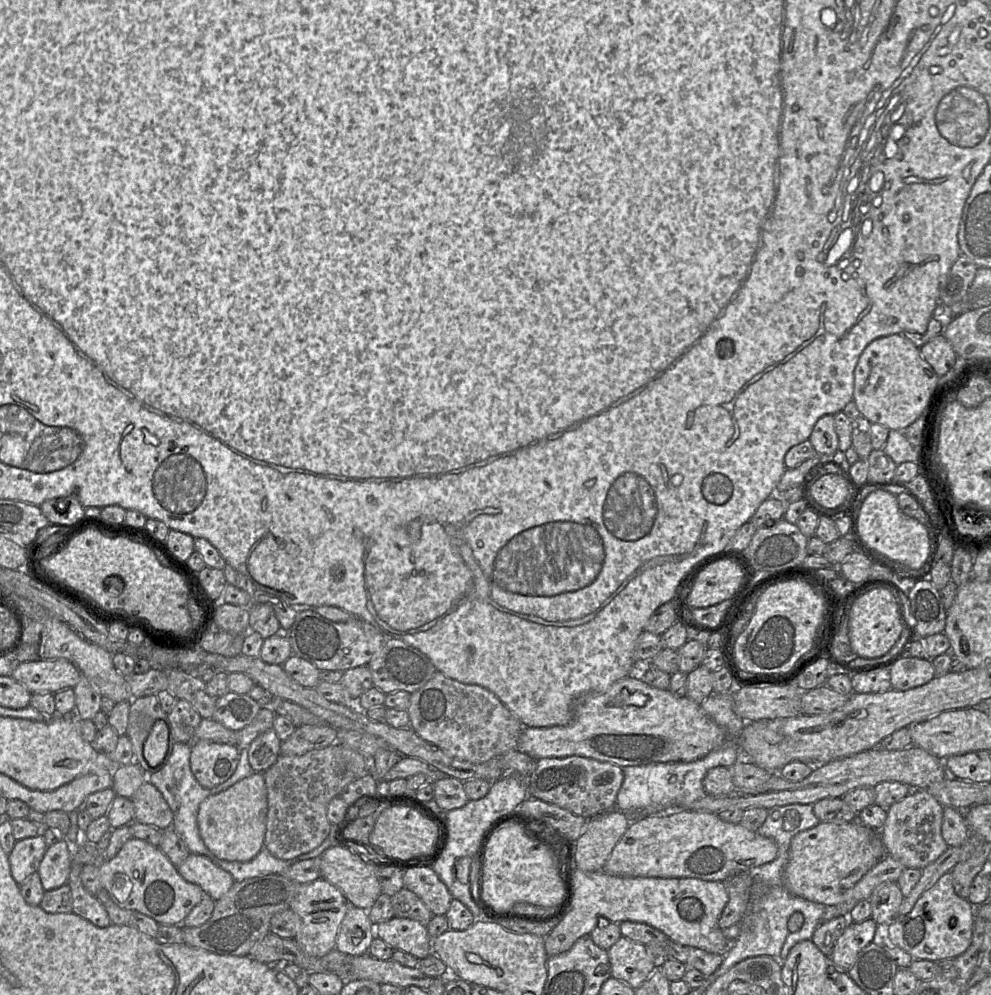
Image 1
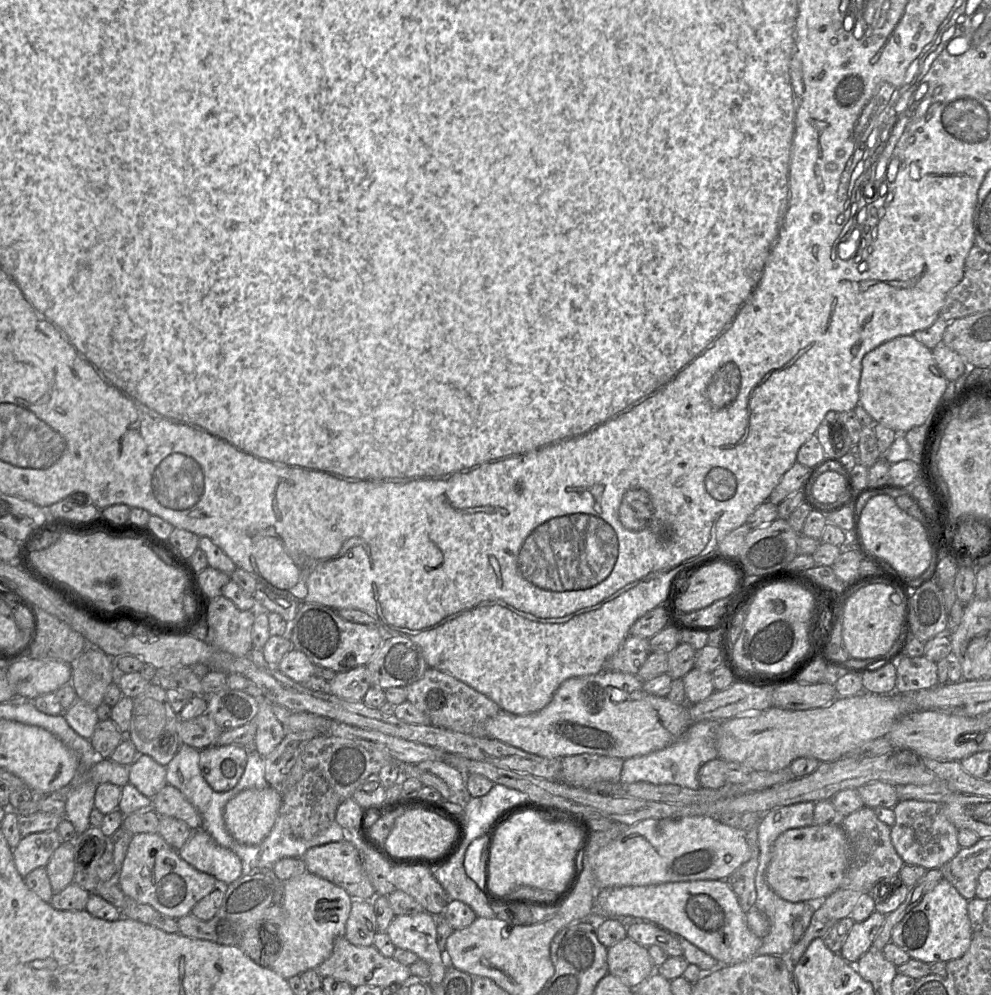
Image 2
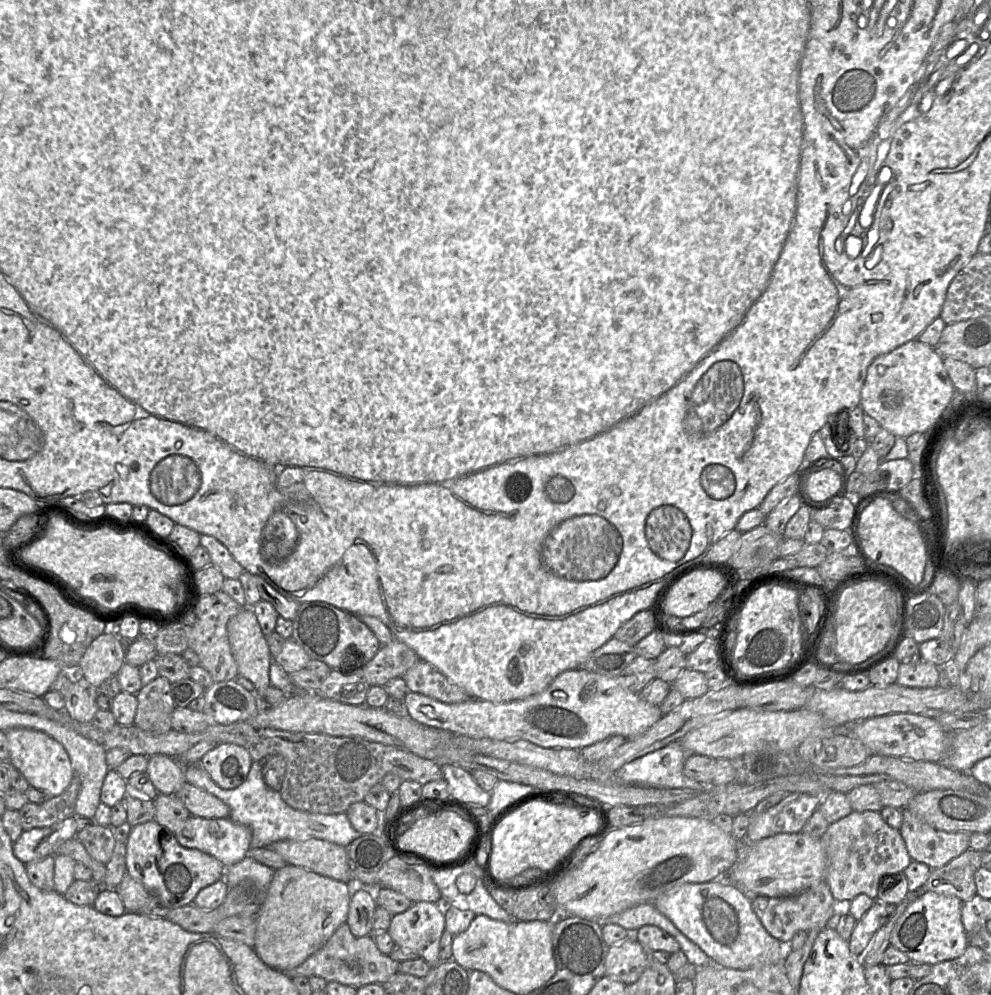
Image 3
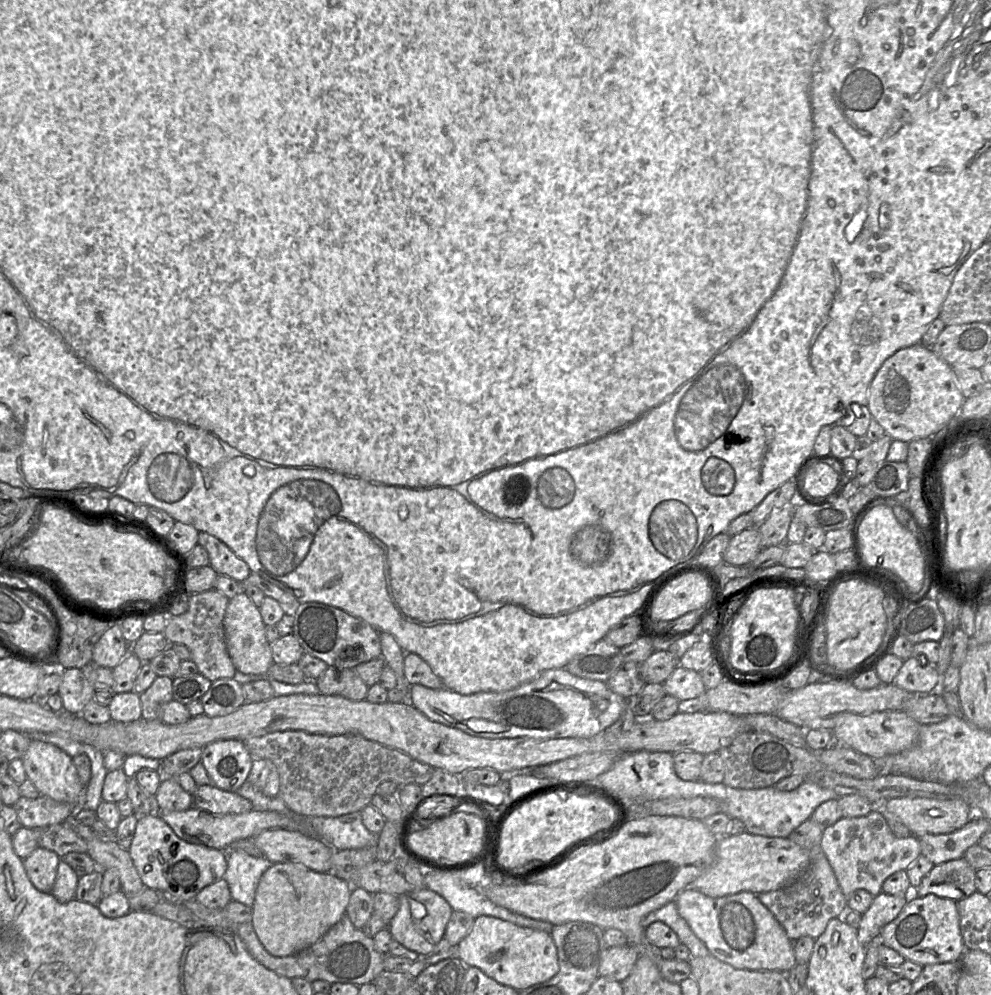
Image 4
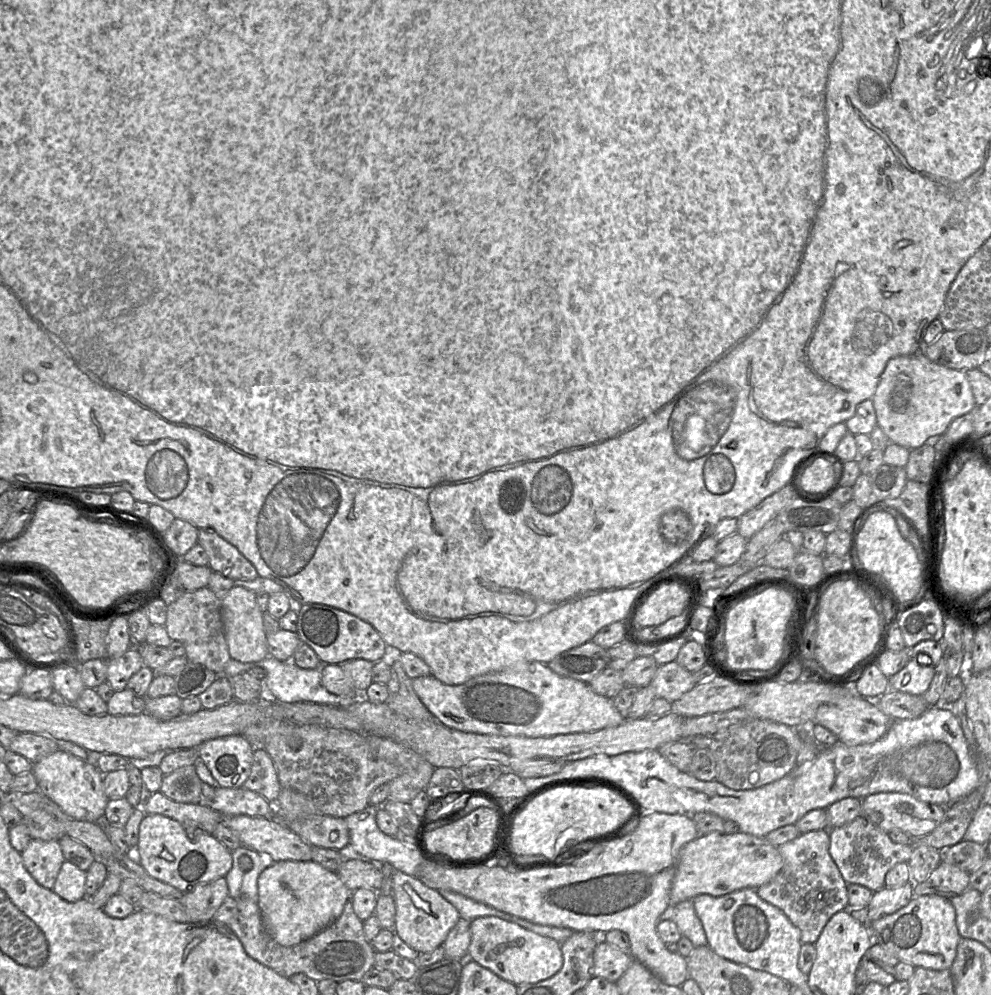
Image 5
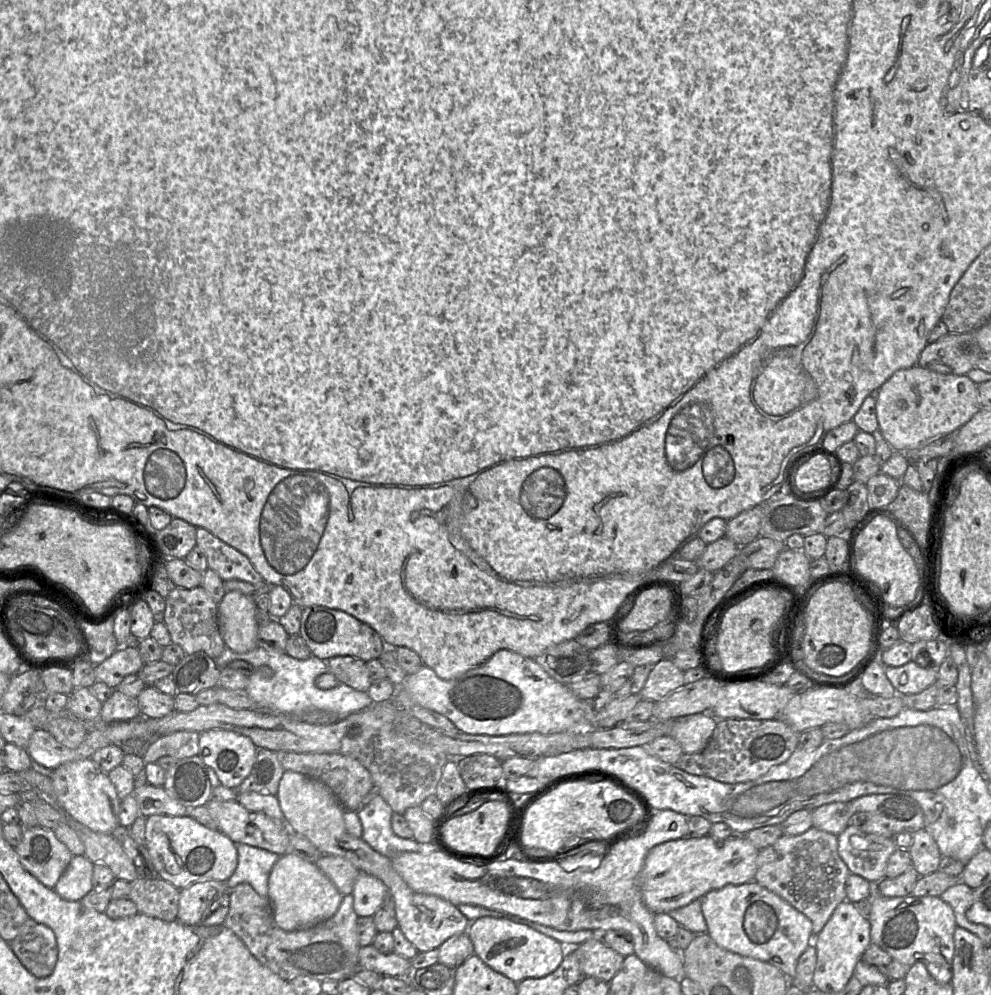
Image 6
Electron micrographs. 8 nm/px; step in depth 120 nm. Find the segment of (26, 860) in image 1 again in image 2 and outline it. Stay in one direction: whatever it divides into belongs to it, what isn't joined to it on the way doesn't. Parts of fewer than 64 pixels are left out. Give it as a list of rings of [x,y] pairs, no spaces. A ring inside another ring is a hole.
[[[57,830],[37,832],[22,837],[13,849],[13,860],[24,878],[39,867],[46,867],[54,851],[63,843]]]

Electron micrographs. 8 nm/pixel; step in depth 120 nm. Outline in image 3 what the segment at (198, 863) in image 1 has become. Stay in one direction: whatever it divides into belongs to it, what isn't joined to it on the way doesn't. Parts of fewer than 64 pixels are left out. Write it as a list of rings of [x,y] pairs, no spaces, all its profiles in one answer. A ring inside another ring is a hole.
[[[190,815],[174,836],[181,846],[198,849],[229,867],[248,855],[252,832],[230,818],[206,819]]]

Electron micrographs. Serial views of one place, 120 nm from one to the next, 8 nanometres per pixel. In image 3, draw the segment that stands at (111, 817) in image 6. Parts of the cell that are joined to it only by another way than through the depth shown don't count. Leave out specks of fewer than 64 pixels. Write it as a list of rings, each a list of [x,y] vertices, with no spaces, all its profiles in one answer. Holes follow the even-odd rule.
[[[12,728],[5,731],[11,766],[16,768],[31,787],[49,797],[63,793],[74,778],[70,758],[64,747],[48,734],[31,728]]]

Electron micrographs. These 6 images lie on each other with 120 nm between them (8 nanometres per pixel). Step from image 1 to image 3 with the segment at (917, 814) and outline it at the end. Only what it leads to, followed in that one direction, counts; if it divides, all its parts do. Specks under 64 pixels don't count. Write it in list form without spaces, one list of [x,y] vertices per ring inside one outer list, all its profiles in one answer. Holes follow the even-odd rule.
[[[907,808],[901,810],[903,822],[899,831],[913,861],[937,869],[970,849],[971,832],[937,830]]]

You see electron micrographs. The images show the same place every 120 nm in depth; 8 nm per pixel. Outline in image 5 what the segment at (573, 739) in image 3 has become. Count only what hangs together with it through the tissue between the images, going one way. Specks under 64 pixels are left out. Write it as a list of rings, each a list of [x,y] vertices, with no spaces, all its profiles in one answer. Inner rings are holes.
[[[518,661],[502,671],[480,675],[460,685],[446,685],[432,675],[421,676],[412,679],[412,687],[436,721],[462,732],[550,737],[616,727],[625,721],[613,699],[595,693],[588,683],[556,674],[547,664],[539,661]]]

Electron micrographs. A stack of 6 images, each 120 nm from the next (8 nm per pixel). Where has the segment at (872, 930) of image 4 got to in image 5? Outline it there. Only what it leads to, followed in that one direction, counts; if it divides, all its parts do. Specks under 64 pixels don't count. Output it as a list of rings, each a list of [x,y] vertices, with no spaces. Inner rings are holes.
[[[909,881],[902,886],[887,887],[873,893],[868,904],[869,925],[877,919],[893,914],[909,904],[914,897],[914,883]]]

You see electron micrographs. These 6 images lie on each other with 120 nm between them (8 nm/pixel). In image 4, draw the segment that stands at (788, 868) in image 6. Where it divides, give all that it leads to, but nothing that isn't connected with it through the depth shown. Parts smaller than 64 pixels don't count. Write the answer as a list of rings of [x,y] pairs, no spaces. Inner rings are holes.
[[[813,846],[809,849],[809,854],[807,868],[794,881],[778,890],[756,894],[793,942],[803,936],[818,938],[828,922],[837,918],[847,906],[847,896],[843,894],[821,846]]]

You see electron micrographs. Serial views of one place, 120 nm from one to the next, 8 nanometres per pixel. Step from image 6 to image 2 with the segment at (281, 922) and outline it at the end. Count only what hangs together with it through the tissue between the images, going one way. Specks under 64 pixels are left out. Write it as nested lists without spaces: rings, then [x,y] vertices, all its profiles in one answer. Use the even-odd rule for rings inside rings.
[[[309,871],[283,883],[283,922],[277,925],[280,951],[270,968],[288,979],[315,969],[332,953],[336,938],[344,935],[353,898],[333,882]]]

